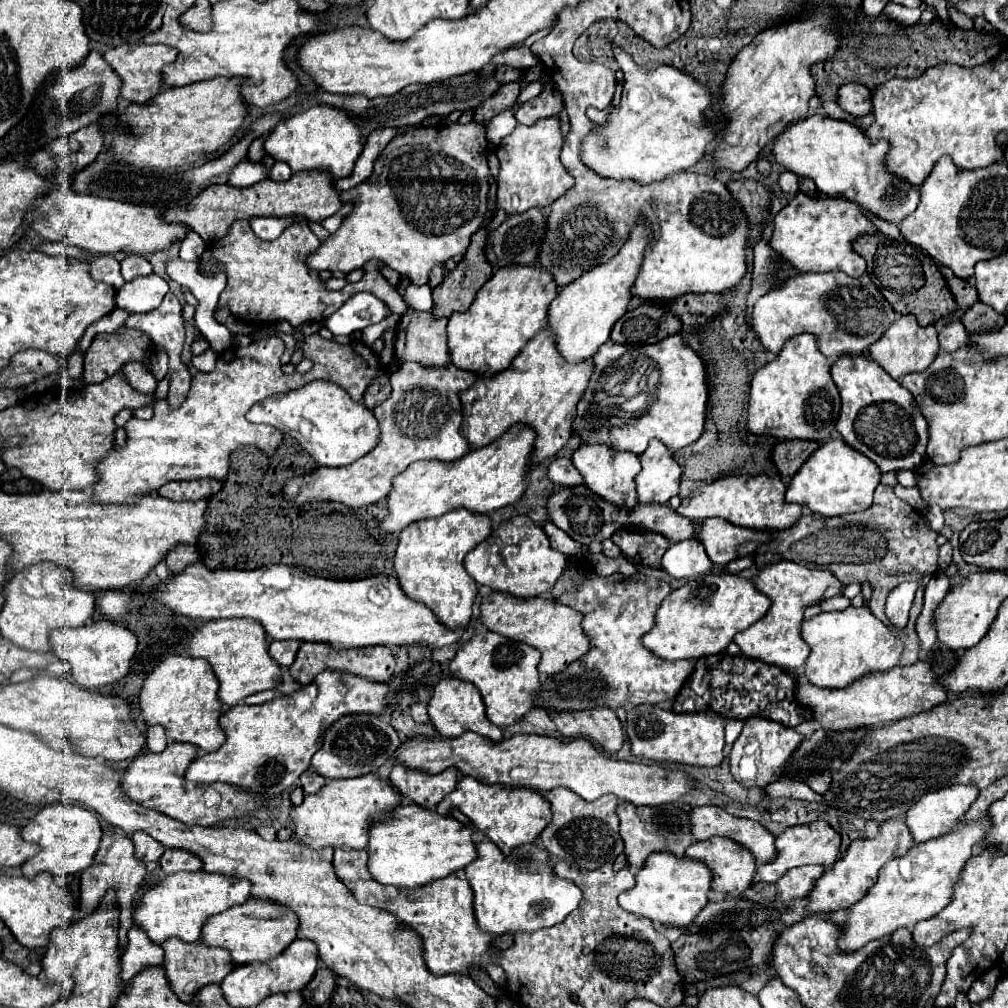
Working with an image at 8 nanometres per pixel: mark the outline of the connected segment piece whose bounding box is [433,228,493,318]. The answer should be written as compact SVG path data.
M481 228L473 234L471 238L471 244L463 256L463 260L455 266L455 270L451 270L451 274L447 274L443 278L443 282L433 290L433 300L435 300L435 308L433 308L433 314L435 316L451 316L453 312L465 312L475 294L479 292L479 288L489 280L489 276L493 274L493 268L485 256L485 244L487 244L487 228Z

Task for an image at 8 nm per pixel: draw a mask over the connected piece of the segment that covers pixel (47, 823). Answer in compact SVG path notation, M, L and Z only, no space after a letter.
M49 804L41 812L37 812L33 820L27 822L27 826L21 830L21 836L41 846L41 852L21 866L25 878L33 878L39 872L49 872L53 876L69 876L93 866L101 842L101 824L97 814L83 806Z

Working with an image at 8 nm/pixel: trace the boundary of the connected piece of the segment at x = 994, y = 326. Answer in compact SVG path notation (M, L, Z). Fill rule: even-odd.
M975 304L973 308L969 308L963 318L961 318L963 326L967 328L969 334L981 334L981 332L995 332L1001 330L1005 316L997 314L991 306L985 304Z

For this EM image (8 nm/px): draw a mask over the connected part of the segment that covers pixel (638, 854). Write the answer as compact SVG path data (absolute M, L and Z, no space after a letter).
M619 802L617 814L621 820L619 834L625 842L627 862L635 870L641 870L641 866L645 866L649 854L653 854L653 852L671 852L677 858L683 858L687 846L691 846L695 842L695 838L691 834L691 826L689 826L689 812L677 804L663 804L663 806L655 806L655 808L637 808L631 802Z

